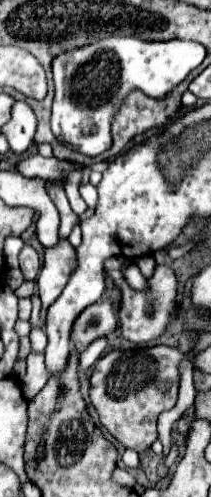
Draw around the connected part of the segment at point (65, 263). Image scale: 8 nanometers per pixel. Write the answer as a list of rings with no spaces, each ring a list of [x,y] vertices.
[[[59,240],[55,248],[45,250],[45,262],[37,276],[39,298],[43,302],[43,312],[41,312],[43,322],[45,322],[45,310],[57,300],[57,296],[65,288],[73,268],[75,268],[75,248],[69,244],[69,240]]]

